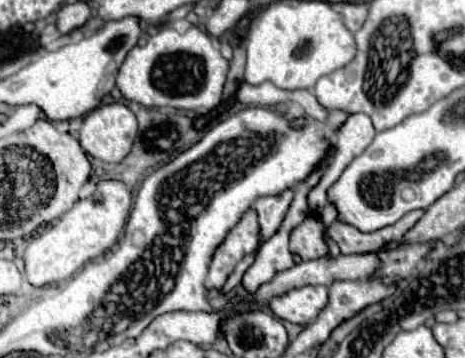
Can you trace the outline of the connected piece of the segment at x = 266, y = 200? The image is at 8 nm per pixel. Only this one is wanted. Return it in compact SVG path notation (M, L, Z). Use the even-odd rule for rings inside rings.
M287 189L287 193L281 193L279 197L259 197L259 201L255 201L253 209L259 217L259 237L261 237L259 243L265 243L269 237L277 233L291 201L293 201L291 189Z

